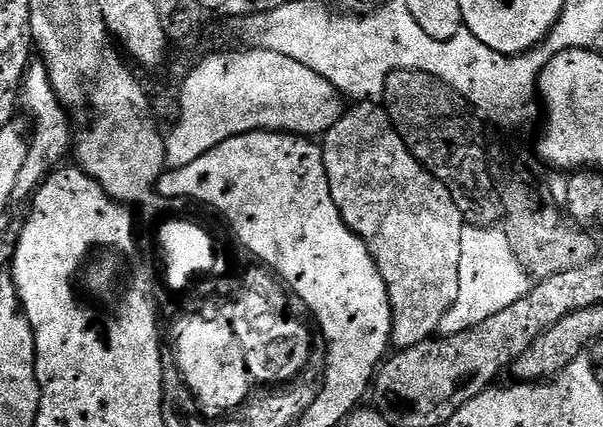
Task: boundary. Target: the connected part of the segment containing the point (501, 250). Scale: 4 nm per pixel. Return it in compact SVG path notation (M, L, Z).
M464 225L461 236L461 268L459 269L457 300L455 306L449 308L449 312L445 312L438 333L446 336L465 332L465 328L473 328L473 324L481 324L481 320L489 320L489 316L493 316L493 312L497 312L500 306L508 306L521 300L521 296L525 296L532 285L532 279L527 271L521 268L521 264L513 256L507 235L502 229Z

